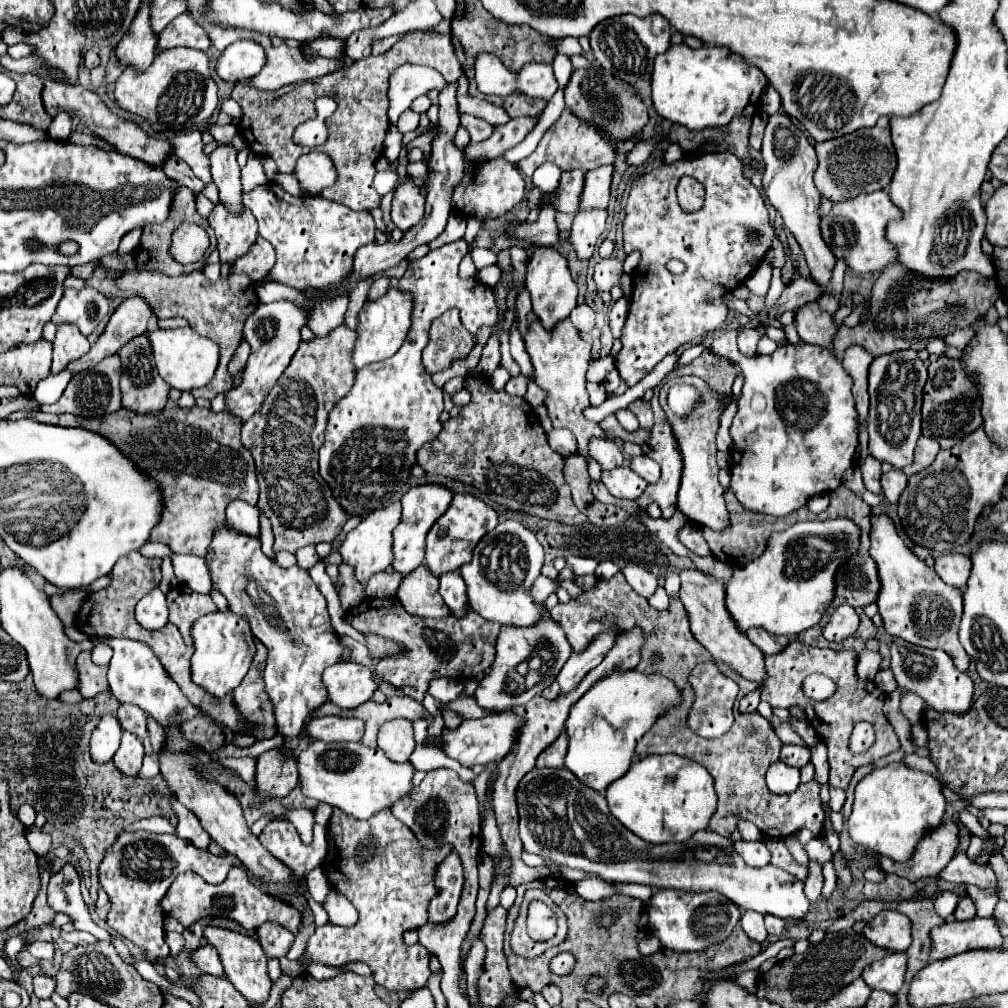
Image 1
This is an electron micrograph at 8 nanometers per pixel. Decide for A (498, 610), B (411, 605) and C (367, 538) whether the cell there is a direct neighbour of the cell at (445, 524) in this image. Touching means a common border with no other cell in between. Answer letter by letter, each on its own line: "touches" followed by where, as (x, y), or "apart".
A: touches (478, 542)
B: touches (431, 570)
C: apart

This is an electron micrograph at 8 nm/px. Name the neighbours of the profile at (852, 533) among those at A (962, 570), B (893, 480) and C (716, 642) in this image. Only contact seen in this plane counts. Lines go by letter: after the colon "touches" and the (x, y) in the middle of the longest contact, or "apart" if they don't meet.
A: apart
B: apart
C: touches (728, 613)

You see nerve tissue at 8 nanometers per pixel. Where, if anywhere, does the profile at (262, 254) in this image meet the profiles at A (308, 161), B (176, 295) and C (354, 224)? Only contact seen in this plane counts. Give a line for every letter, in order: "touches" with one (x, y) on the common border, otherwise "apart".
A: apart
B: touches (249, 276)
C: touches (273, 248)

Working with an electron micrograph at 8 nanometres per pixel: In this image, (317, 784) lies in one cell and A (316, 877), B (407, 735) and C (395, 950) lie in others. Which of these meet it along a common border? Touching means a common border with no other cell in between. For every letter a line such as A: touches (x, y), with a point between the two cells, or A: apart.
A: apart
B: touches (389, 757)
C: touches (358, 818)

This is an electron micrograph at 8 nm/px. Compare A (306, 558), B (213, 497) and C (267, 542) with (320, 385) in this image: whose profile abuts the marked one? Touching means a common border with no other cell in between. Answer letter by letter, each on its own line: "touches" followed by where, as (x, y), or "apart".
A: touches (303, 547)
B: touches (253, 460)
C: touches (271, 529)

